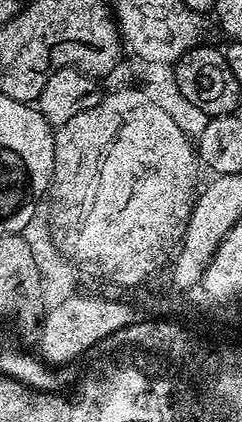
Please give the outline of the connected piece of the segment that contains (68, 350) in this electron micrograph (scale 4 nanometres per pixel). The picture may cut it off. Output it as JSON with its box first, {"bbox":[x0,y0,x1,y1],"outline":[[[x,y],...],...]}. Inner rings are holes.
{"bbox":[41,294,132,365],"outline":[[[80,294],[71,304],[53,304],[47,310],[42,321],[42,343],[41,358],[50,365],[69,364],[77,360],[77,355],[85,356],[91,348],[95,348],[102,339],[124,329],[132,322],[132,315],[125,307],[125,302],[117,298],[96,299],[100,297],[89,297]]]}

